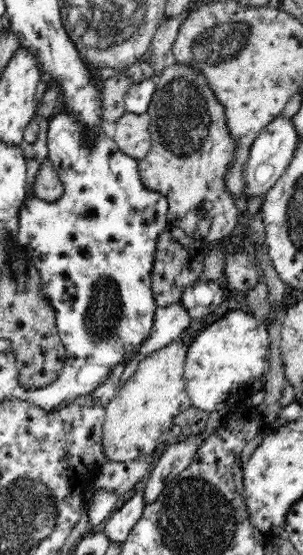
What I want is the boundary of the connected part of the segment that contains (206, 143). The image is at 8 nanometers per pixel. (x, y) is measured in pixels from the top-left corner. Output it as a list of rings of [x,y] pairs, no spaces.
[[[174,63],[165,68],[159,76],[153,75],[151,79],[156,84],[156,91],[147,113],[150,116],[153,142],[147,156],[138,160],[141,180],[147,188],[159,191],[167,199],[169,206],[166,217],[171,228],[180,228],[187,236],[212,246],[215,242],[229,238],[239,222],[235,199],[227,193],[223,181],[227,166],[231,164],[231,160],[235,160],[235,142],[225,125],[225,111],[203,75],[187,65]]]

